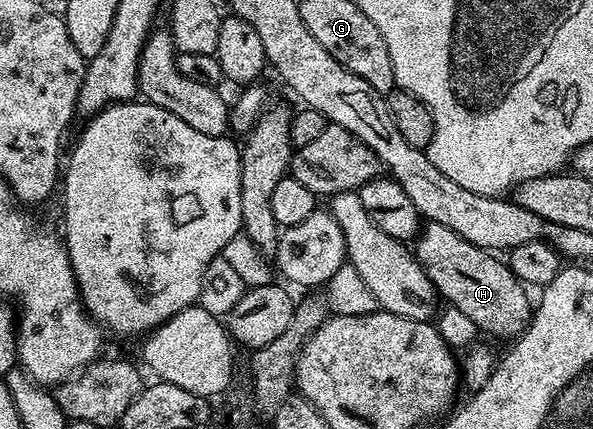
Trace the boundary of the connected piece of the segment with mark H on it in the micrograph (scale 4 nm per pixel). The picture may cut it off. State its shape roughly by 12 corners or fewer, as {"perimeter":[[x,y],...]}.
{"perimeter":[[433,221],[416,261],[473,330],[515,339],[529,290],[495,252]]}

